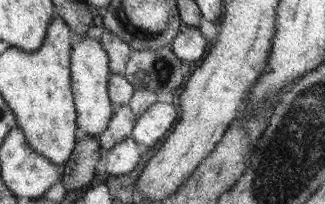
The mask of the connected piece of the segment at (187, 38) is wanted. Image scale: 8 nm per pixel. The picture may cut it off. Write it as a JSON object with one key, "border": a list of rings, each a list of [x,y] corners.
{"border":[[[182,24],[175,40],[169,46],[179,60],[190,65],[199,62],[205,55],[207,44],[209,42],[203,38],[199,28],[191,28]]]}

